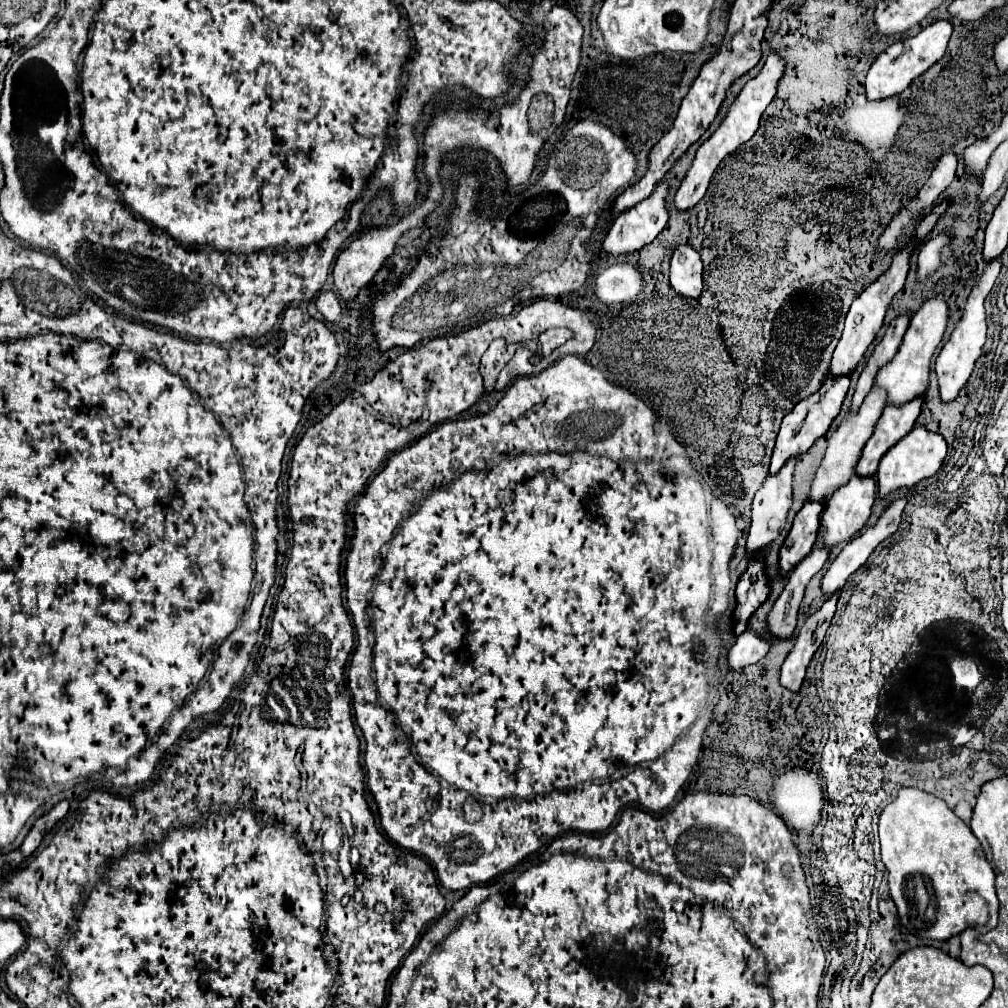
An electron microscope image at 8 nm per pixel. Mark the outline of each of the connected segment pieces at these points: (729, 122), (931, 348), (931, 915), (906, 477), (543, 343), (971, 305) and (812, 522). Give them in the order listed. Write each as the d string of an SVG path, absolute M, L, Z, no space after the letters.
M771 52L771 54L767 56L767 62L765 62L763 70L743 86L741 94L739 94L737 100L731 104L731 108L729 108L725 120L721 122L721 126L719 126L719 128L713 132L713 136L711 136L707 142L703 142L701 148L697 150L697 156L695 156L695 160L693 160L693 166L691 166L691 170L687 172L687 176L683 178L681 188L679 188L677 194L675 194L675 208L677 208L677 210L687 210L687 208L695 206L695 204L705 196L707 186L709 186L709 182L711 182L711 176L713 176L715 168L721 164L721 160L723 160L727 154L735 152L741 144L745 144L745 142L755 134L755 130L759 128L761 114L765 112L765 108L771 104L771 100L773 100L775 94L777 94L777 84L779 84L779 80L783 78L783 72L785 72L785 60L783 60L777 52Z
M943 294L927 298L921 304L921 308L913 314L897 354L877 372L877 378L875 378L875 384L879 388L887 390L887 394L889 394L887 402L891 402L891 404L905 404L905 402L913 400L915 396L919 396L919 394L923 394L927 390L931 356L933 356L937 344L943 338L943 332L947 328L947 320L949 320L949 304L947 304Z
M901 788L897 798L881 812L879 818L881 856L887 866L891 898L897 906L901 924L919 940L945 942L967 928L987 932L997 924L999 900L995 894L995 872L989 866L979 840L971 828L937 796L917 788Z
M915 424L915 428L899 444L895 444L879 462L879 468L877 468L879 494L885 496L899 490L901 486L915 486L919 480L933 476L941 468L945 454L947 454L947 444L943 436L927 430L925 426Z
M551 328L551 330L543 332L539 336L539 346L541 346L539 358L545 358L549 352L553 352L561 344L565 344L569 338L571 338L571 332L569 330L555 330L555 328Z
M1001 258L997 260L989 260L983 268L983 272L979 274L979 278L975 280L975 286L971 288L971 294L967 298L967 304L963 308L963 316L957 322L951 338L945 342L945 346L941 348L937 360L935 360L935 372L937 372L937 380L939 380L939 392L943 402L951 402L957 398L959 390L965 386L965 382L969 380L973 366L977 362L977 358L981 356L981 348L985 344L985 334L987 334L987 324L985 324L985 308L983 308L983 300L989 294L989 290L995 284L995 278L999 276L1001 270Z
M807 500L803 508L797 512L793 520L793 528L779 552L779 566L783 574L791 572L795 564L813 550L819 532L819 522L821 522L819 516L823 508L825 508L825 500Z

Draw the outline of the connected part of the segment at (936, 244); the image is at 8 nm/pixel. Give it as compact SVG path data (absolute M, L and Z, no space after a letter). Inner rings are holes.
M939 234L927 242L923 242L921 252L919 252L919 270L917 270L917 280L927 280L939 266L939 252L941 248L951 240L949 234Z

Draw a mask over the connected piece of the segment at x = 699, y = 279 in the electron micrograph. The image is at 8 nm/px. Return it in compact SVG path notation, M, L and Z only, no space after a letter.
M681 244L671 256L671 286L677 294L687 298L699 298L703 288L703 264L697 250L689 244Z

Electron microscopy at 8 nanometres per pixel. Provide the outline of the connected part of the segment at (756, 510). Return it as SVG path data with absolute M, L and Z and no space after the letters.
M791 458L777 474L769 474L753 498L751 530L747 538L749 556L769 546L785 528L787 512L791 508L791 480L795 462L797 458Z

